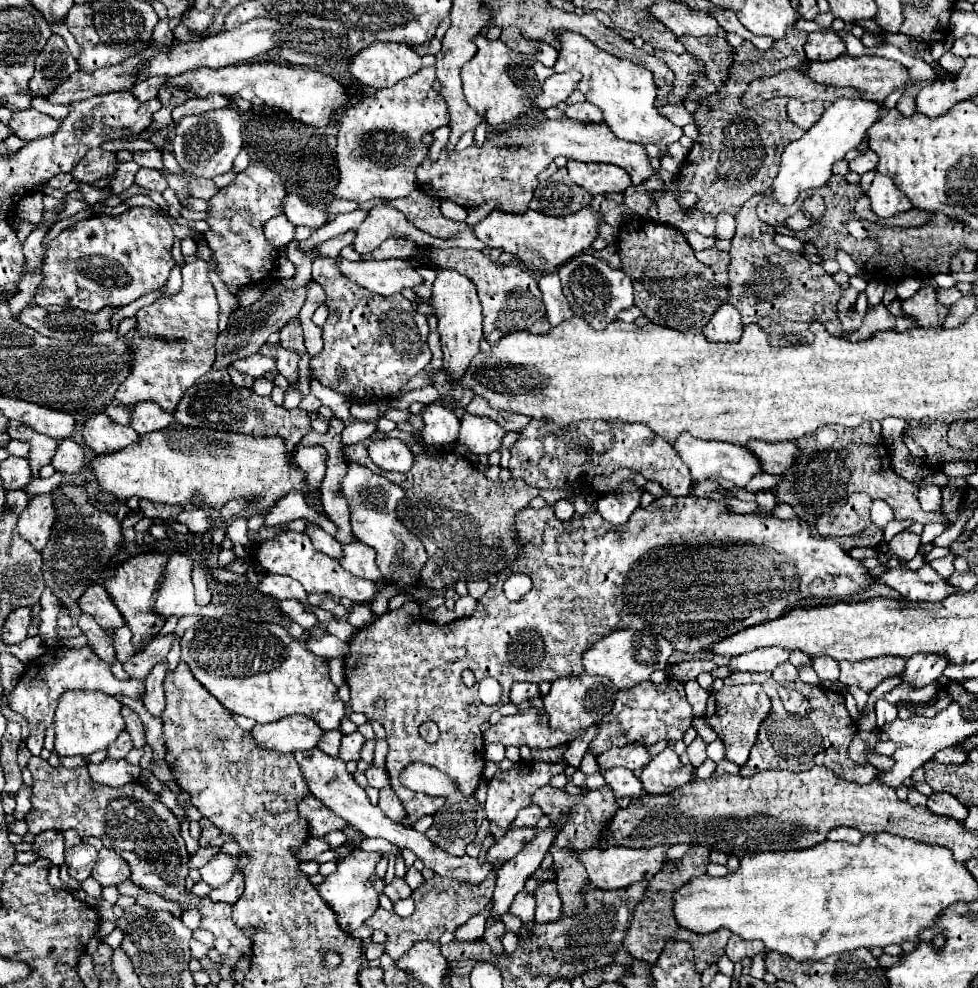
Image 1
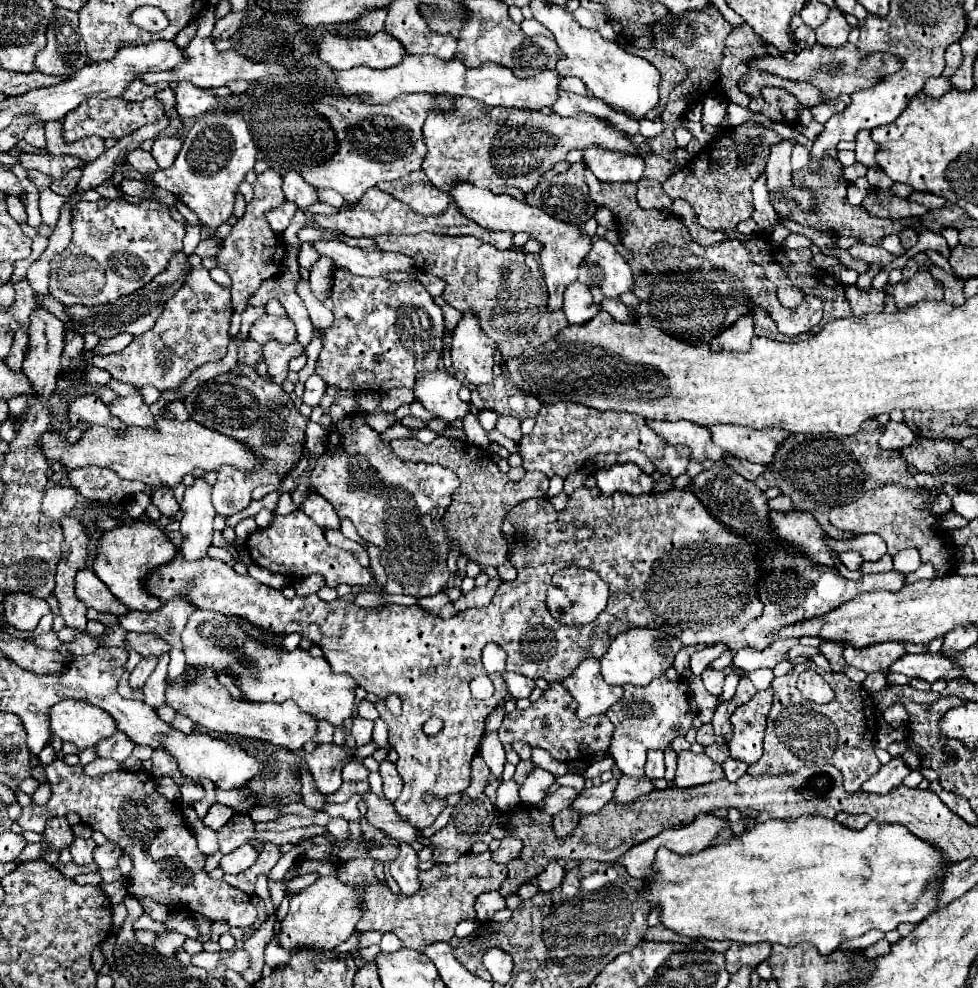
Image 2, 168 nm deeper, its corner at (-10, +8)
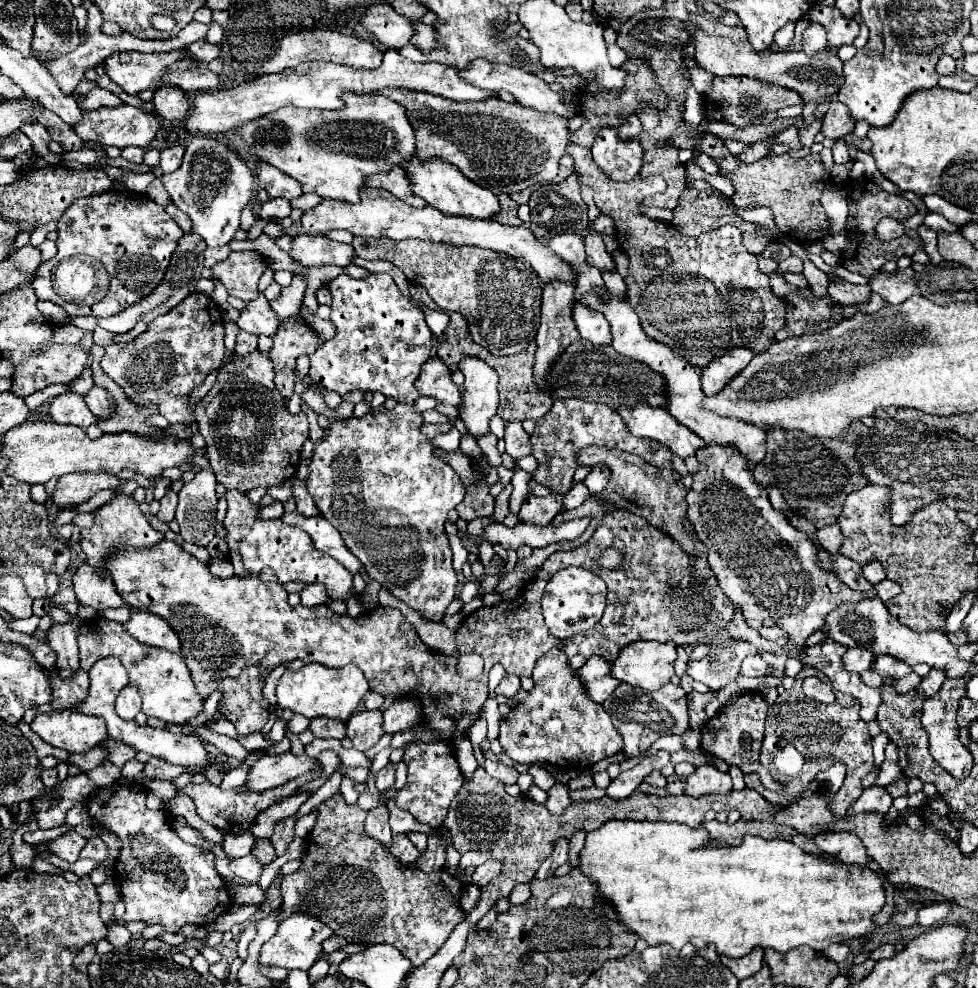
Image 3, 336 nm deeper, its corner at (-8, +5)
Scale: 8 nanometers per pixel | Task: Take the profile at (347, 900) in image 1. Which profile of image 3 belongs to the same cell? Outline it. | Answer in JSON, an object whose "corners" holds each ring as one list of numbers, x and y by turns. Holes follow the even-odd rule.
{"corners":[[294,914,290,918,286,918,276,934,262,946,260,952,260,964,262,966,280,966,280,968,296,968,296,970,308,970,320,956,322,952,322,942,332,936,332,930,328,926,324,926,322,922,318,922,316,918,308,916,308,914]]}

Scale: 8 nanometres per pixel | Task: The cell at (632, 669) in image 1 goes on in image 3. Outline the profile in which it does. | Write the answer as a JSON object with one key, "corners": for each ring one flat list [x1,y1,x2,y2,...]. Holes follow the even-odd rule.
{"corners":[[636,642,622,648,612,664,612,676,630,686,654,692,674,676,676,644]]}

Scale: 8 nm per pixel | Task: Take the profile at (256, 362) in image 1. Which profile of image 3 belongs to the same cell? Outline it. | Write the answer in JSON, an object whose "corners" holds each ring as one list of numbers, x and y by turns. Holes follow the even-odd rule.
{"corners":[[300,316,288,318,282,322,282,328,272,336,272,348,270,348,270,360,274,362,274,384,280,396,288,402,294,392,296,382,296,360,300,354,312,354,316,352,324,340,308,326]]}

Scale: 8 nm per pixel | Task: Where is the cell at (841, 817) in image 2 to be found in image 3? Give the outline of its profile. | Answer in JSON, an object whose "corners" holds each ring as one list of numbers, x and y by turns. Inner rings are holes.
{"corners":[[820,832,814,836,814,842,822,852,836,856,844,864,858,864,860,868,866,868,868,864,864,844,850,832]]}

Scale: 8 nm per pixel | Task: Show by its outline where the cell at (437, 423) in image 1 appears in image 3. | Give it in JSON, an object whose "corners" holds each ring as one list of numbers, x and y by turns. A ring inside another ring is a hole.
{"corners":[[436,356,426,360,426,364,422,366,420,376,416,380,416,388,426,396,436,398,440,404,458,406,462,400,458,386,452,382,450,368,442,364,442,360,438,360]]}

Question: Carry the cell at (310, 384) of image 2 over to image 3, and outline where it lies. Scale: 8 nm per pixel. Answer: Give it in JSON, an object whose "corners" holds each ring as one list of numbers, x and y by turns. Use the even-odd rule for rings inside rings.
{"corners":[[398,404,392,410,372,410,364,418,332,422,332,428,316,444,310,458,308,492,314,496,320,516,324,516,342,536,346,548,362,562,370,580,376,580,406,602,412,610,430,622,442,622,446,608,456,598,456,572,452,568,452,550,444,532,444,520,464,500,460,476,434,456,434,442,420,432,422,414,410,404]]}

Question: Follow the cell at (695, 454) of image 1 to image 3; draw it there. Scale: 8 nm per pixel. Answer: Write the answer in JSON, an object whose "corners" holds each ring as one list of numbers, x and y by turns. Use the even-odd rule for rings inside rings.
{"corners":[[622,404,616,412,622,416,630,434,662,442,680,458,694,456,694,452,702,448,702,440,686,426,670,418,666,408,654,408,650,404]]}

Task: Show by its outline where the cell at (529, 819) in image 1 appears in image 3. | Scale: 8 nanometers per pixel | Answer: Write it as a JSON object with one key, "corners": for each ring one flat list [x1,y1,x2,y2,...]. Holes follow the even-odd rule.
{"corners":[[596,786,570,792,570,798,572,800,594,800,594,798,602,798,602,796,606,796,606,792,602,788,596,788]]}

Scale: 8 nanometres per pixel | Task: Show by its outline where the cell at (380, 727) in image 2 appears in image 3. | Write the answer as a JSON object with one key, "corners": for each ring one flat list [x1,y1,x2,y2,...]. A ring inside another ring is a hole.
{"corners":[[396,700,390,708,384,710,384,732,396,734,408,730,422,720,422,708,414,704,414,700]]}

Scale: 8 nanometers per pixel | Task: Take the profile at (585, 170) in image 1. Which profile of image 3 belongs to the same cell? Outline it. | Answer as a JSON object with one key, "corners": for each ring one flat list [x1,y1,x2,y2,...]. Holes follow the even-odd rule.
{"corners":[[602,128,592,146,594,162,612,180,632,180,640,168,644,150,638,138,620,138,618,128]]}

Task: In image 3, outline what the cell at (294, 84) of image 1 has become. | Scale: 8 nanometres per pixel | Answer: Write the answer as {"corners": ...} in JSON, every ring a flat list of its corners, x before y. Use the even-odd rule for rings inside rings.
{"corners":[[114,52,104,58,104,70,124,92,138,94,146,88,162,86,162,78,170,74,170,66,178,60,192,60,186,52,162,52,162,54,142,54,142,52]]}

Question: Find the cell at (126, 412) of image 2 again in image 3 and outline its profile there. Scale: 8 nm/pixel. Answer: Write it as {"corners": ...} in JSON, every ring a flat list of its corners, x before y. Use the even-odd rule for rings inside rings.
{"corners":[[92,386,92,390,88,394,84,394,86,406,90,408,90,412,94,412,94,416,98,418,106,418,110,416,110,402,108,402,108,394,102,386]]}

